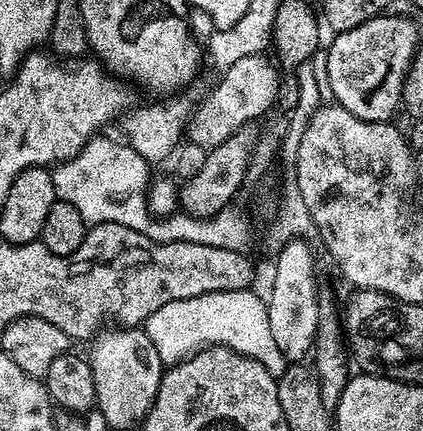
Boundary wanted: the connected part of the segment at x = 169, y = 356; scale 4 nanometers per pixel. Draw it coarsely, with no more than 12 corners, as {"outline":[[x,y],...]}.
{"outline":[[253,288],[176,299],[144,323],[163,366],[223,345],[287,367]]}

